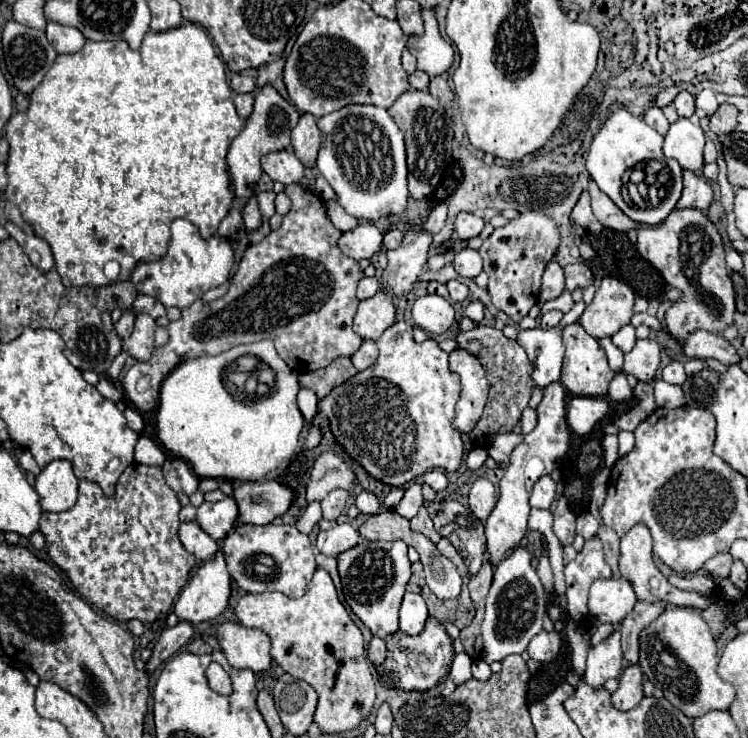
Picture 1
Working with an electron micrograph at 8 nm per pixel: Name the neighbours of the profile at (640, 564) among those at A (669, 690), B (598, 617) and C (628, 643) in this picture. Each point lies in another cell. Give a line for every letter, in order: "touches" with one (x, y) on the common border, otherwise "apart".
A: touches (686, 605)
B: touches (631, 585)
C: touches (654, 602)

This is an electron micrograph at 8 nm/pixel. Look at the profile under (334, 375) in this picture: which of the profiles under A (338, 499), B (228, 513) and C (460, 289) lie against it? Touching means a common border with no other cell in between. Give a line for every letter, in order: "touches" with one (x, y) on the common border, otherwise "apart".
A: apart
B: apart
C: apart

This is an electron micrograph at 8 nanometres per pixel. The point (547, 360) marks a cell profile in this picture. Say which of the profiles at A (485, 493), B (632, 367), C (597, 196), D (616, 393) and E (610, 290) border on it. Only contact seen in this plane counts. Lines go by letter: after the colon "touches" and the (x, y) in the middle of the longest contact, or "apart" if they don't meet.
A: apart
B: apart
C: apart
D: apart
E: touches (582, 313)

